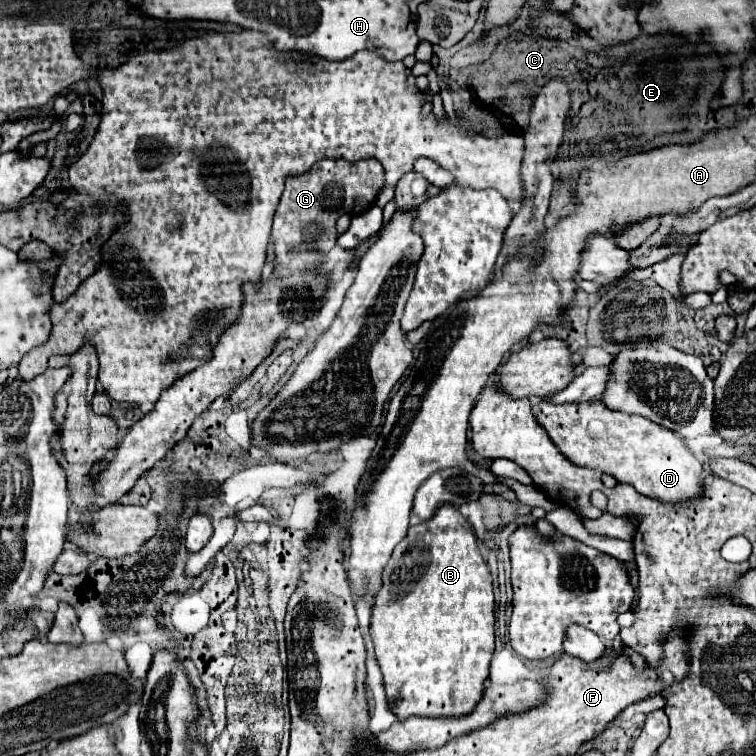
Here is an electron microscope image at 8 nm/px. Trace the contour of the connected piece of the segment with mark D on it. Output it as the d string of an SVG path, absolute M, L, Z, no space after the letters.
M598 399L586 401L586 403L562 403L562 405L542 401L532 407L532 413L534 413L536 421L548 431L552 443L572 463L576 463L580 467L590 467L594 471L608 473L622 483L634 485L634 489L638 489L638 493L642 493L646 497L656 497L664 503L692 501L702 495L702 465L700 465L700 461L682 443L678 433L672 433L658 423L650 423L650 419L644 419L642 415L628 415L622 411L612 411Z

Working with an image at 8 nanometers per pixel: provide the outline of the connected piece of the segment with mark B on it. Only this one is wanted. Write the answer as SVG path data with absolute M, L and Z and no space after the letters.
M442 505L430 521L408 529L408 535L398 543L398 549L394 549L386 563L382 589L374 601L370 621L370 637L384 675L386 697L394 701L394 709L390 711L398 721L406 721L412 715L462 717L474 711L474 705L482 699L494 653L494 607L488 565L478 549L476 535L458 507Z

